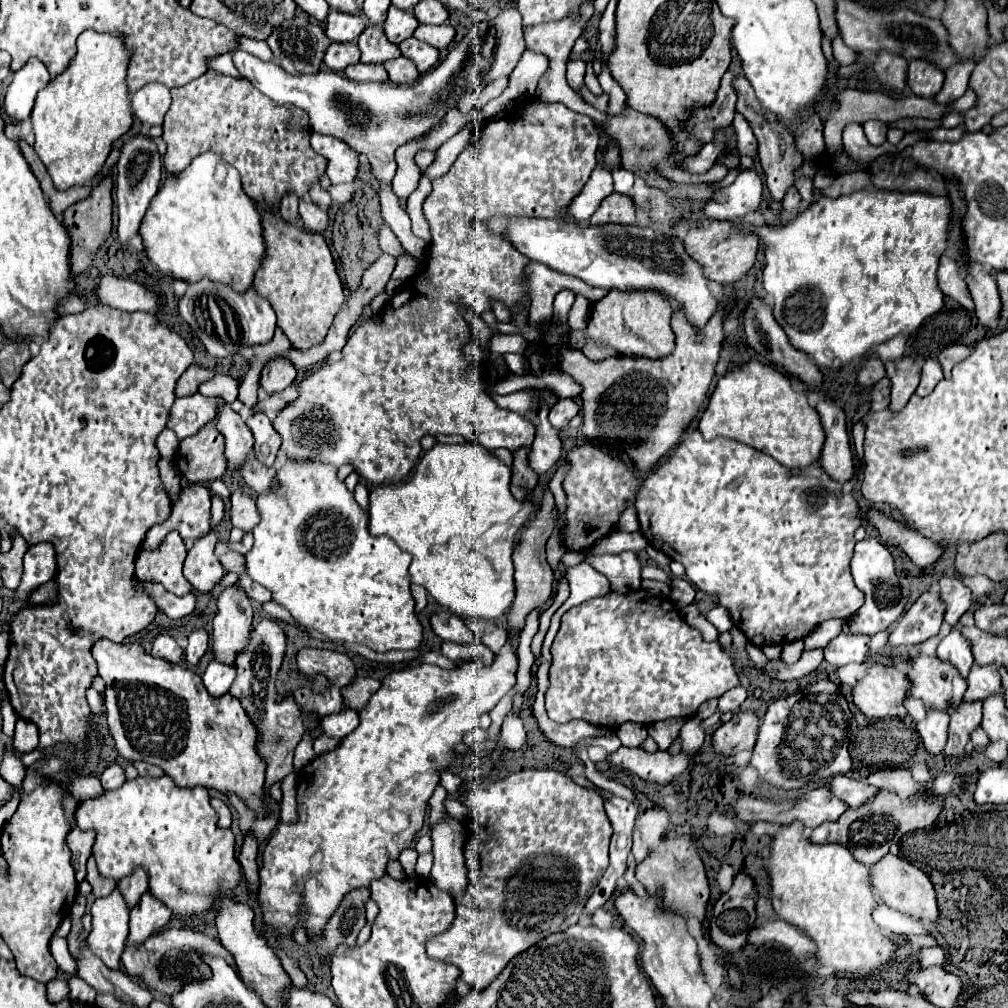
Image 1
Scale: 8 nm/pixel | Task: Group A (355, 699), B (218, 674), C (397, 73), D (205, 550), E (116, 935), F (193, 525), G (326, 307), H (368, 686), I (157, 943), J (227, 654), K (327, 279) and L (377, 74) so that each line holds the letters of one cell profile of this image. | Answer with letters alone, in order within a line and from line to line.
A H
B
C
D
E
F
G K
I
J
L

